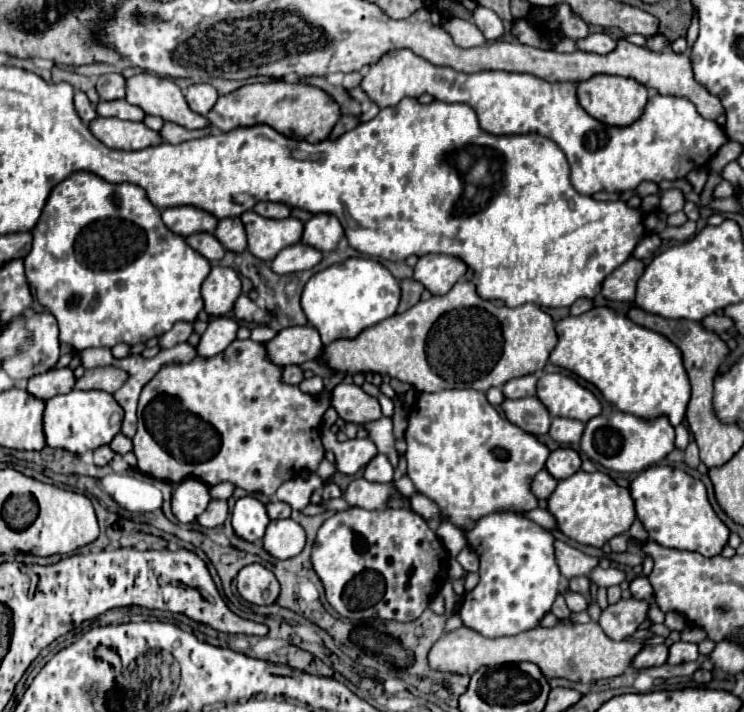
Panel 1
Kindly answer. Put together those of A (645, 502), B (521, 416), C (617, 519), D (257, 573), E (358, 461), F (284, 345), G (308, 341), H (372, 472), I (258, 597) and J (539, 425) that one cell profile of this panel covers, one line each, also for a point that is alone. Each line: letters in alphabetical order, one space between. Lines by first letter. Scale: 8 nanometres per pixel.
A
B J
C
D I
E
F G
H

